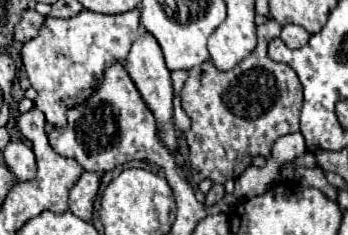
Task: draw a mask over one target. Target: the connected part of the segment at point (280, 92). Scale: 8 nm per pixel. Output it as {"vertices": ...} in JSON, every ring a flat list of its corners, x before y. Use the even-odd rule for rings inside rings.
{"vertices":[[268,19,266,23,258,25,256,49,232,71,222,73,210,61,204,61,202,65,188,71,190,75,182,89,182,107,192,121,190,129,184,133,188,141,192,183,198,185,204,179,210,179,212,183,226,183,228,179,236,181,250,167,252,155,262,155,270,159,272,145,276,143,276,139,298,131,298,117,302,109,302,85,298,81,298,75,288,65,276,63,268,57,268,43,280,37,280,31,282,25,276,23,274,19]]}

